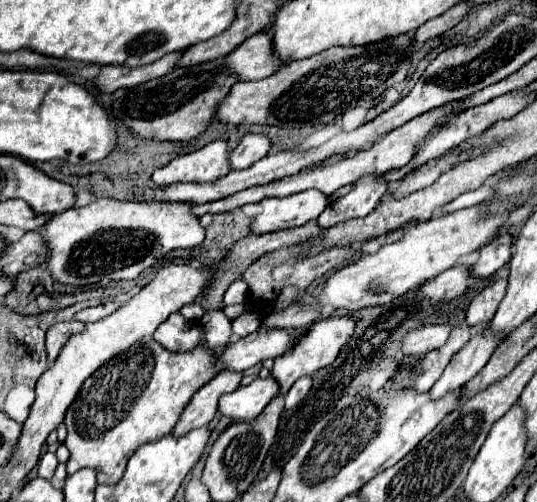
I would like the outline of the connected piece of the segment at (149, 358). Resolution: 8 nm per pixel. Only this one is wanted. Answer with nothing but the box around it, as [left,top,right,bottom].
[65,340,217,484]

